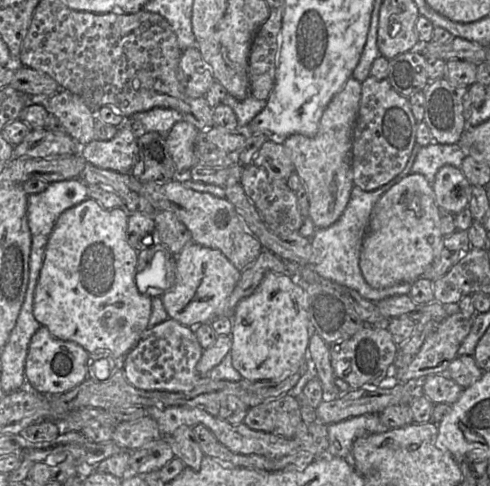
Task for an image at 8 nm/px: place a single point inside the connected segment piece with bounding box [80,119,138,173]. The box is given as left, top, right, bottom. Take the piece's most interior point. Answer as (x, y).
(120, 154)

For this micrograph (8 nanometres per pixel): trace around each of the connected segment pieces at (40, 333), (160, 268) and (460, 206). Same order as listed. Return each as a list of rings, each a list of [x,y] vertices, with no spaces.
[[[40,326],[30,340],[25,360],[24,376],[27,384],[36,392],[47,396],[57,396],[67,392],[86,379],[86,361],[89,353],[80,345],[63,341],[51,335]]]
[[[160,243],[138,252],[135,275],[138,291],[156,297],[170,290],[176,279],[176,257]]]
[[[452,165],[442,166],[432,183],[437,205],[454,215],[468,207],[471,188],[461,169]]]

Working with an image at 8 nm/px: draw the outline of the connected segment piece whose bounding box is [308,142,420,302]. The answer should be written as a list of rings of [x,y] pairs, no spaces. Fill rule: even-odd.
[[[416,142],[404,169],[384,186],[373,191],[363,191],[354,185],[351,190],[350,199],[340,218],[327,228],[315,229],[314,235],[310,238],[313,255],[308,265],[310,265],[316,273],[336,284],[356,290],[363,298],[373,302],[377,302],[390,296],[409,294],[412,283],[408,282],[401,282],[383,289],[371,287],[365,281],[361,273],[359,260],[373,206],[389,188],[398,183],[408,174],[411,174],[411,168],[419,150],[420,145]]]

